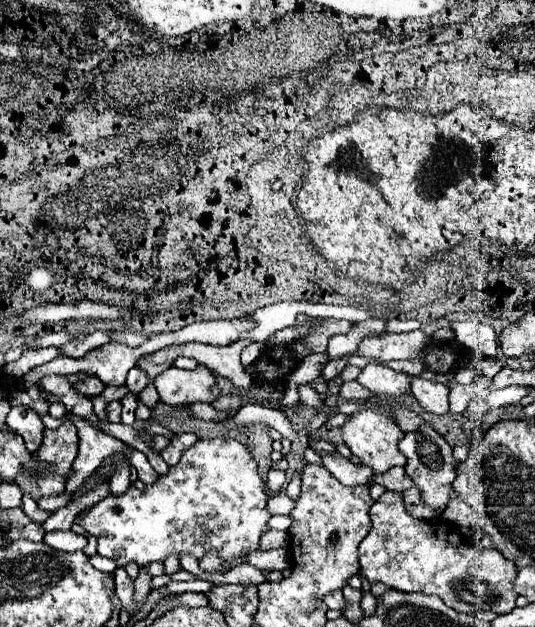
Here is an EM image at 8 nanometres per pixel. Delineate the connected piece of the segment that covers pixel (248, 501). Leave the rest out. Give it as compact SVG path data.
M229 437L199 439L181 455L179 463L169 467L165 475L159 475L153 485L147 485L143 491L129 487L123 495L109 495L89 511L77 515L75 523L79 523L89 535L97 537L99 555L113 559L117 567L127 567L129 563L147 567L153 561L163 563L169 555L181 559L183 553L191 553L199 561L207 551L215 549L223 559L223 569L231 569L245 563L247 553L259 549L259 539L269 529L267 521L271 517L267 511L267 499L269 495L257 473L257 463L243 443Z

